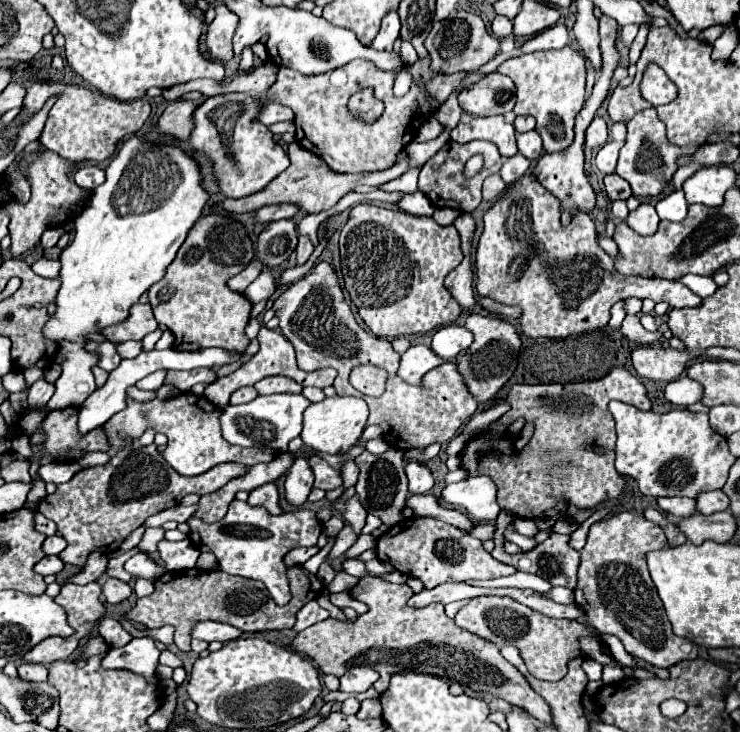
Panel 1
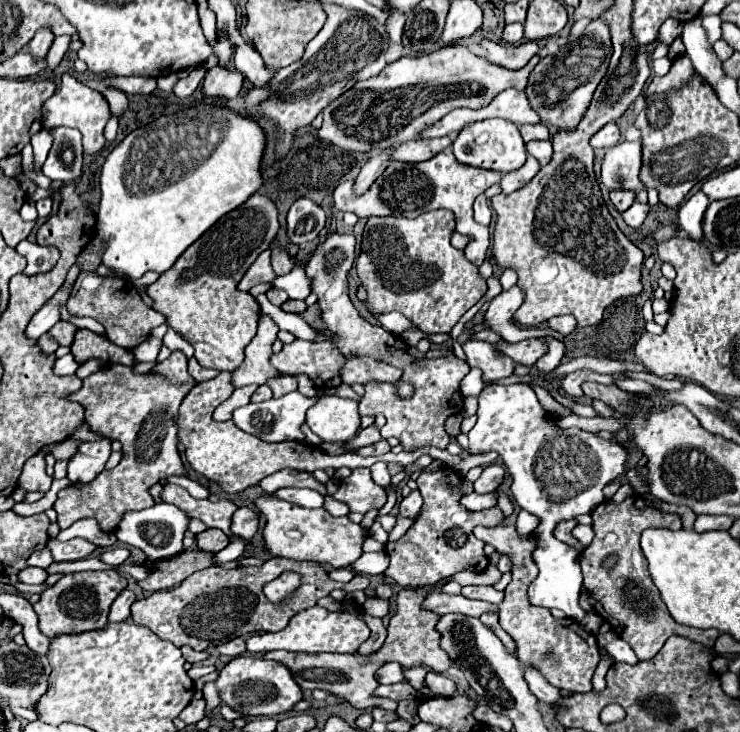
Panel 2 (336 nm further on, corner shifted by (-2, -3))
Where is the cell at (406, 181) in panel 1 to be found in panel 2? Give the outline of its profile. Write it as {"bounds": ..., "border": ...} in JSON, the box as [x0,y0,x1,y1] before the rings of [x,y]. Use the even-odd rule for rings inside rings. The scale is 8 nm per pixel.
{"bounds":[452,119,526,173],"border":[[[486,119],[486,121],[478,121],[474,125],[464,127],[458,133],[452,147],[454,147],[456,159],[470,167],[510,173],[526,163],[526,145],[522,141],[522,135],[518,127],[506,119]]]}

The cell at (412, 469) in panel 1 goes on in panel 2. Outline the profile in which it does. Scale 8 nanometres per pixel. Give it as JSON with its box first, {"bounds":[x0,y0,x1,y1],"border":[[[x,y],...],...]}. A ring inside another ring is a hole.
{"bounds":[400,491,422,519],"border":[[[412,491],[400,503],[400,515],[408,517],[408,519],[414,519],[420,513],[420,509],[422,509],[422,495],[420,495],[420,491]]]}

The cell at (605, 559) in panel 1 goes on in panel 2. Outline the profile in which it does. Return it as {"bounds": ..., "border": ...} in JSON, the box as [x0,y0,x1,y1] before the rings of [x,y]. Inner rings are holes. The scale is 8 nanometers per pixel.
{"bounds":[580,495,720,661],"border":[[[630,495],[622,503],[614,503],[606,499],[592,511],[592,517],[594,517],[592,527],[596,537],[594,537],[594,543],[580,553],[580,565],[584,573],[584,587],[598,601],[594,611],[612,625],[612,631],[618,637],[622,637],[626,643],[630,643],[630,647],[636,651],[640,661],[654,657],[662,649],[666,639],[672,635],[682,635],[682,637],[688,637],[690,641],[702,643],[704,647],[712,647],[716,637],[720,635],[718,629],[702,631],[702,629],[680,625],[670,617],[670,613],[666,611],[666,605],[662,603],[658,595],[658,589],[654,587],[648,575],[646,559],[640,549],[640,535],[646,527],[672,527],[674,531],[678,531],[682,529],[680,515],[652,509],[642,495]],[[612,551],[618,555],[618,563],[612,571],[606,571],[602,567],[602,561]]]}

